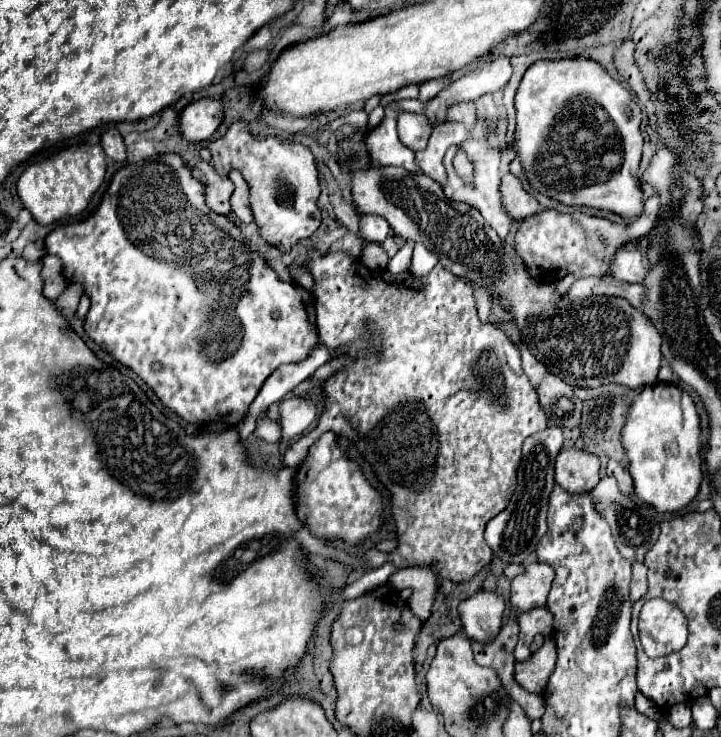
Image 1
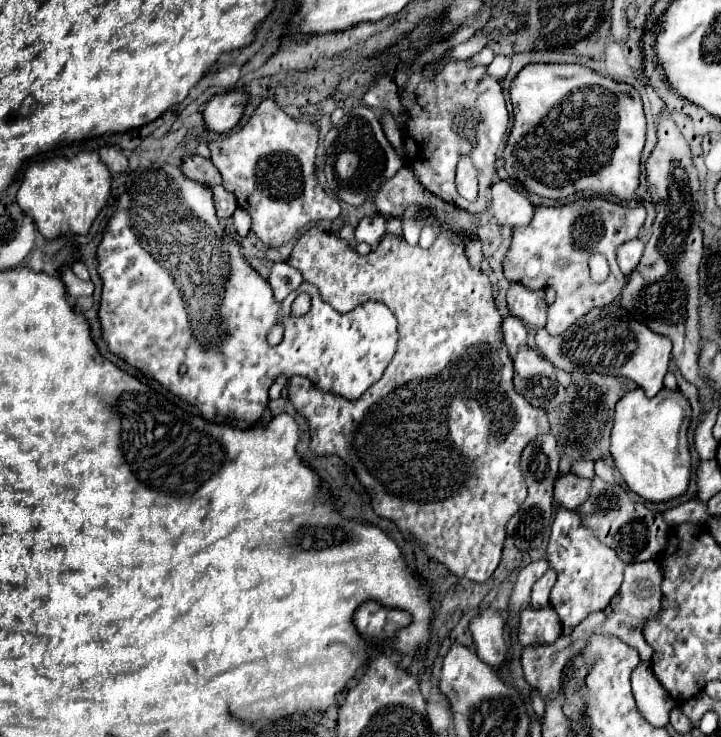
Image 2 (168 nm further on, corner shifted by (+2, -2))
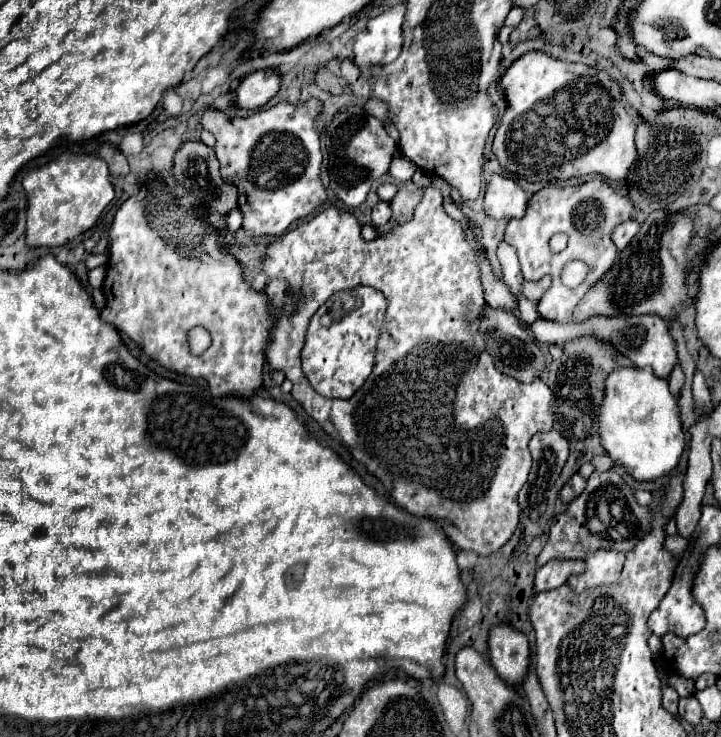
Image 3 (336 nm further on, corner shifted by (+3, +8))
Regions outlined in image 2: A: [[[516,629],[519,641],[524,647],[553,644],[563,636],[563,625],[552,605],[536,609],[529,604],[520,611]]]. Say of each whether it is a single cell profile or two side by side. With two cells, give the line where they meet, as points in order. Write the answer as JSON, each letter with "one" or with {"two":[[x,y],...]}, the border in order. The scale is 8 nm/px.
{"A":"one"}

